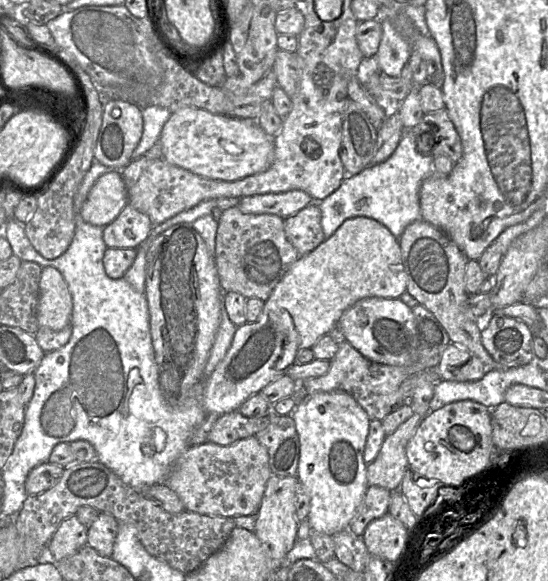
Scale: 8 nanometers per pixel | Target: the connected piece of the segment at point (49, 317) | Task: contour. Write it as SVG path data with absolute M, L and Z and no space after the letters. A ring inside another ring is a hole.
M42 267L37 319L39 327L60 331L71 325L72 295L62 274L54 267Z

